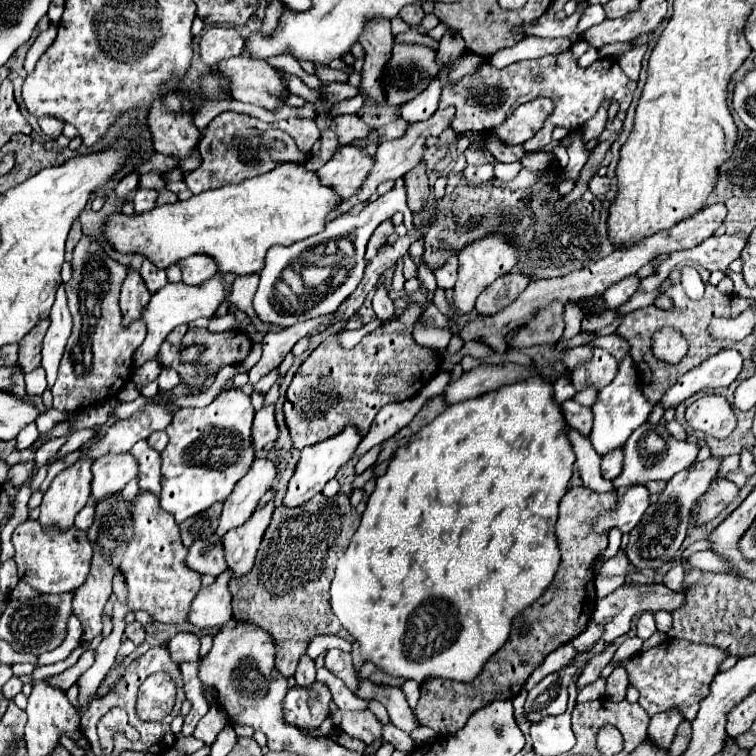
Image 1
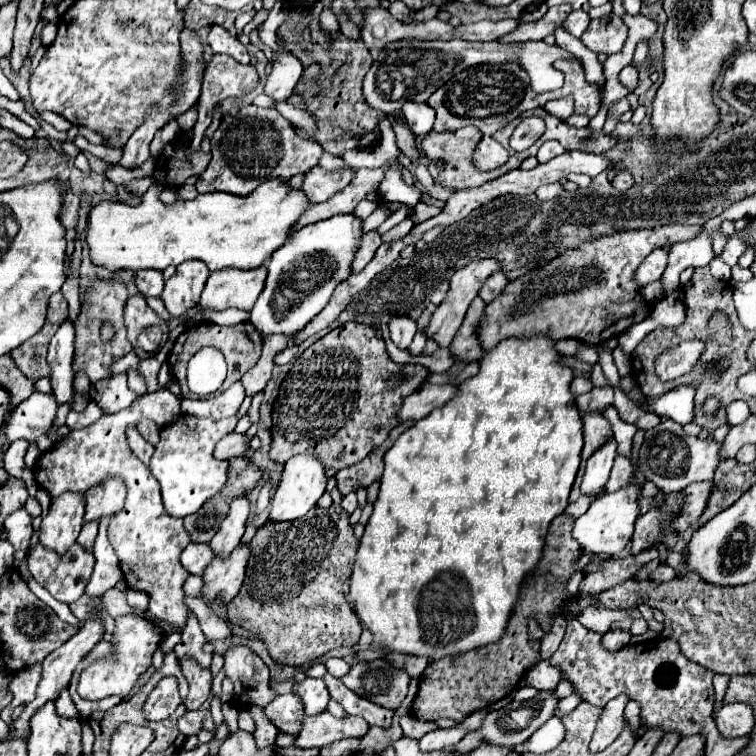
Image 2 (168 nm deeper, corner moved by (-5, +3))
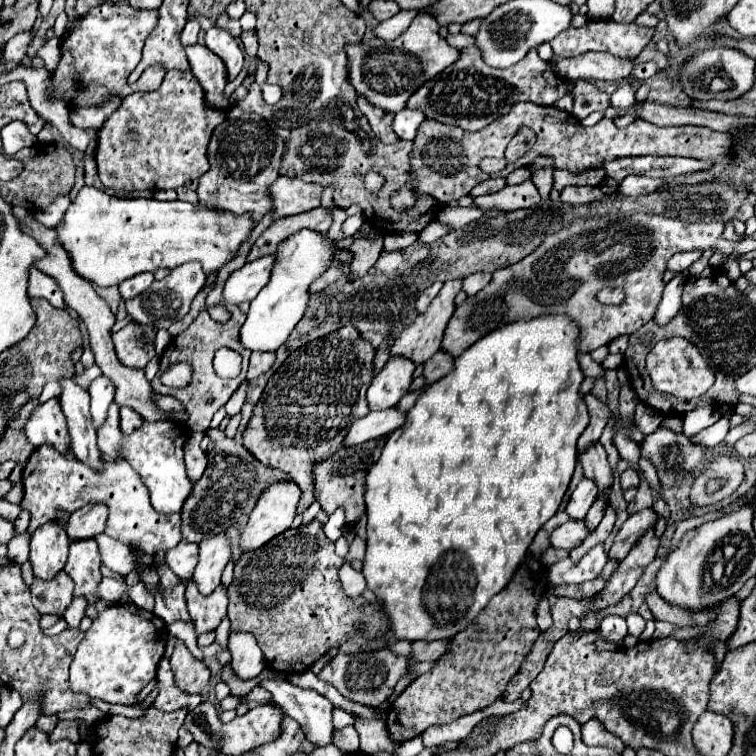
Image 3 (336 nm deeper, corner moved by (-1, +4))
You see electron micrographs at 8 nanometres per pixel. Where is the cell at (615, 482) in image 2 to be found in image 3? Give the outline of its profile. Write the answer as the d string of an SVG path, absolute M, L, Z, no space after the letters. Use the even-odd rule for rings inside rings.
M625 469L623 473L621 473L621 489L623 491L627 491L627 489L631 489L631 487L637 487L639 485L639 475L637 475L637 471L635 469Z

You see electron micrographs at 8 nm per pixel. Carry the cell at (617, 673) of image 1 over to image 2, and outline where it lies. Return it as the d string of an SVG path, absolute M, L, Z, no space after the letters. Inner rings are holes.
M623 694L623 696L617 696L615 700L605 704L605 708L603 708L599 720L597 720L597 726L595 726L589 750L601 752L601 750L605 750L605 746L609 746L613 740L617 740L617 736L625 728L623 710L625 710L627 700L629 698L625 698L625 694Z

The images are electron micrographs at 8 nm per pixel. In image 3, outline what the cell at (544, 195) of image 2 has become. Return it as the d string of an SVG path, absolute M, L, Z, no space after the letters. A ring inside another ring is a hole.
M527 179L515 187L505 187L503 191L499 191L495 195L477 197L473 201L473 205L485 213L493 211L493 209L513 211L513 209L521 209L521 207L535 207L539 203L541 203L541 195L539 195L537 187L531 183L531 179Z

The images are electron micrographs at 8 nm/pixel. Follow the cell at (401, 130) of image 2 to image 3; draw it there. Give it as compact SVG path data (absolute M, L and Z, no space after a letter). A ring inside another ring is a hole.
M363 97L357 99L357 105L359 105L361 113L369 119L369 125L371 125L373 133L375 133L383 143L397 143L397 141L401 141L401 139L393 133L393 129L391 129L391 123L393 123L395 113L387 113L387 111L383 111L383 109L377 109L377 107L369 105Z

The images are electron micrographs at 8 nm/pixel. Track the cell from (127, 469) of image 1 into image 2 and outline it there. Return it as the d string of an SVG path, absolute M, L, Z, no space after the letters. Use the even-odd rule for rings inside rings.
M109 478L105 486L97 486L97 490L89 490L85 494L85 522L101 520L105 516L117 514L125 502L125 486L117 482L117 478Z

